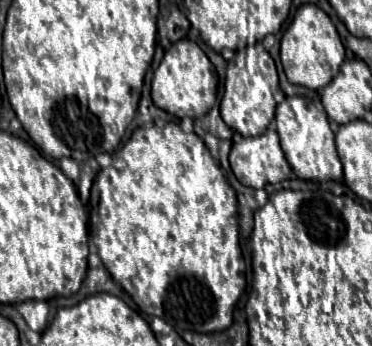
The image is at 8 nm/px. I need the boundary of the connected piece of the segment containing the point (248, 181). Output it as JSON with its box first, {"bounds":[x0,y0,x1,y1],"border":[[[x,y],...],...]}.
{"bounds":[229,129,291,189],"border":[[[273,129],[233,145],[229,165],[235,177],[245,187],[253,189],[263,189],[267,183],[285,181],[291,173],[291,167],[279,145],[279,137]]]}

